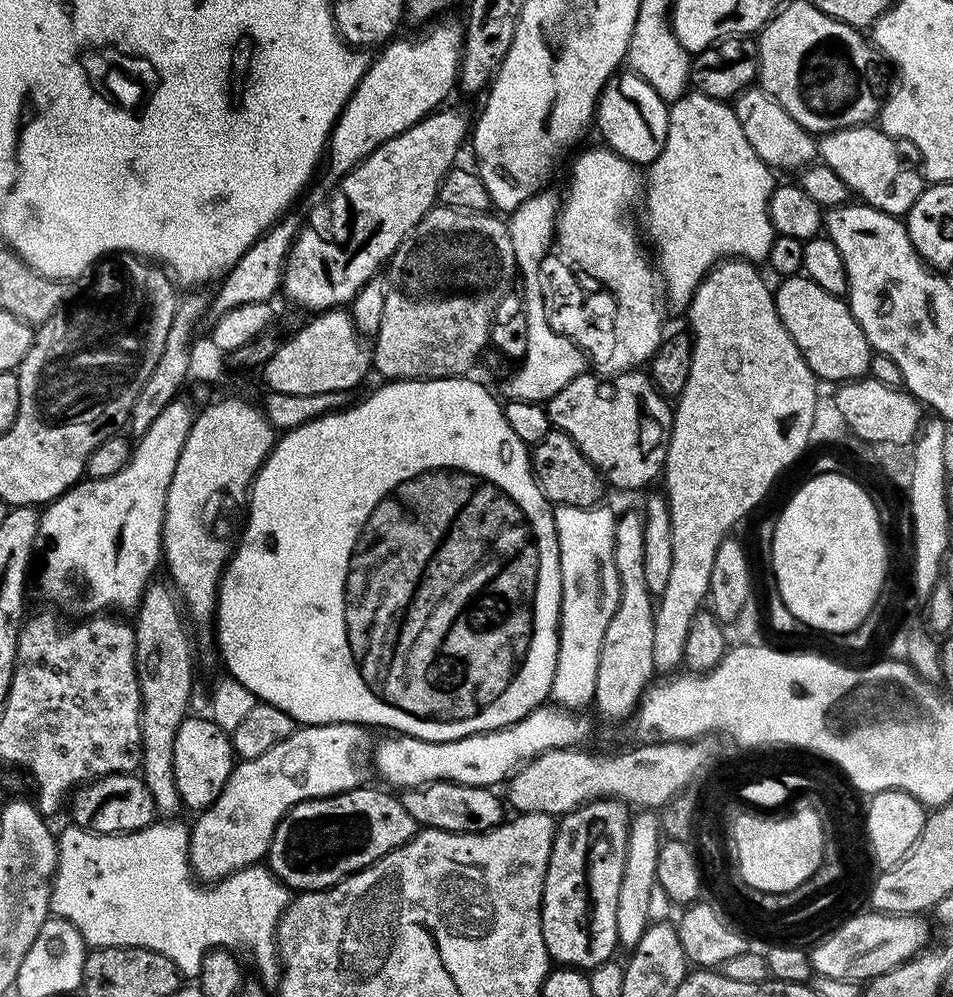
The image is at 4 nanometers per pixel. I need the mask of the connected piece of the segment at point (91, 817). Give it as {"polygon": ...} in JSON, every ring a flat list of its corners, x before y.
{"polygon":[[119,772,82,784,70,797,71,823,99,836,119,836,121,832,137,832,149,828,157,819,156,803,139,775]]}

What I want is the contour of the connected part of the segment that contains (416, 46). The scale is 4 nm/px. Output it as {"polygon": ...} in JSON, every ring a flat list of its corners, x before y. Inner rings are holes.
{"polygon":[[433,23,429,27,433,28,417,40,396,38,385,43,379,49,380,57,369,63,328,135,326,164,328,160,328,168,336,178,343,178,349,170,358,167,382,142,410,130,423,116,437,111,447,101,444,99,452,88,454,92,460,74,464,33,459,23,440,23]]}

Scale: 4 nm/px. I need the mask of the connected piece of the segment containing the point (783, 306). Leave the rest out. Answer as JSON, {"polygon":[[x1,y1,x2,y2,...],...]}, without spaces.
{"polygon":[[803,274,783,277,779,283,780,285,775,285,774,288,778,318,782,318,782,326,786,326,790,338,794,338,794,346,798,346,802,358,810,366,812,373,821,381,847,382,867,377,874,353,868,345,866,334,862,334,862,326,858,326,854,314,848,308,847,299,822,290,818,282]]}

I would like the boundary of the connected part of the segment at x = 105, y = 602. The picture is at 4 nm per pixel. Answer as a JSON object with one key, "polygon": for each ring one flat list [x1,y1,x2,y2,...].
{"polygon":[[184,398,172,400,166,410,150,422,148,429,139,433,137,440,140,441,131,449,128,465,118,470,118,474,110,474,110,478,101,480,81,479,79,484,73,484,39,513,36,544,39,551,41,548,48,552,40,568,40,592,62,611,76,616,72,618,91,618,109,610,128,614,124,612,139,609,144,591,153,583,156,567,162,564,166,494,170,490,170,478,174,478,174,466,178,466,178,458,182,455,182,446,186,446,193,419,194,408]]}

